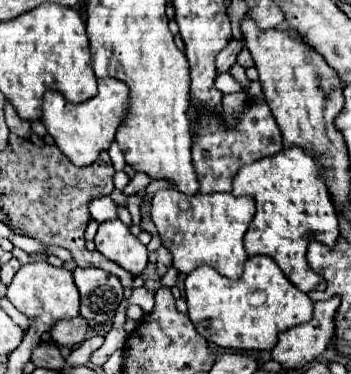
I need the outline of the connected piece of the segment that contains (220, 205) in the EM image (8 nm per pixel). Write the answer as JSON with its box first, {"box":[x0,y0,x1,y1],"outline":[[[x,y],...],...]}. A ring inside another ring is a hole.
{"box":[152,189,254,279],"outline":[[[160,189],[152,197],[152,221],[162,245],[168,247],[174,257],[172,265],[184,275],[198,265],[210,265],[224,277],[238,279],[248,257],[242,237],[252,217],[254,201],[250,197],[234,197],[232,193],[184,195],[176,189]]]}

